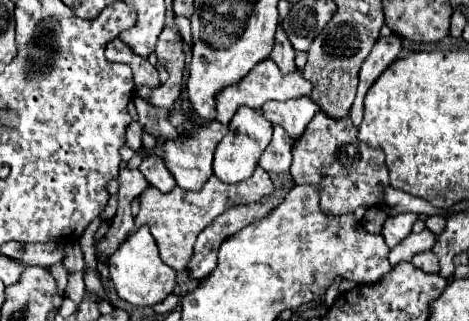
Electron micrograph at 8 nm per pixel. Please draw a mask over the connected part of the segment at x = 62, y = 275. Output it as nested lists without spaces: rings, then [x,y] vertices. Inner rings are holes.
[[[58,263],[58,265],[54,265],[54,267],[52,267],[52,271],[50,271],[50,273],[52,273],[52,277],[56,279],[58,294],[63,296],[66,283],[68,283],[68,271],[64,269],[64,265],[62,265],[62,263]]]

